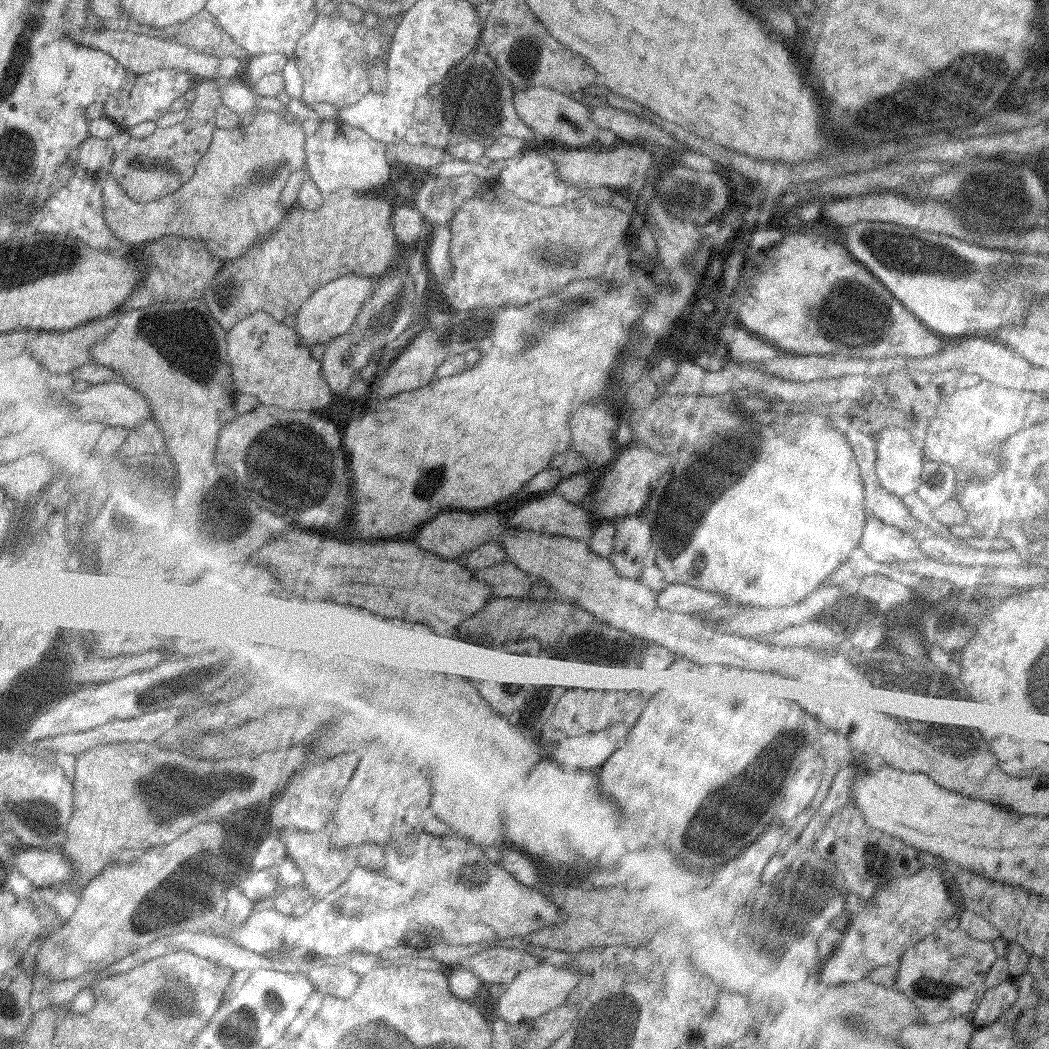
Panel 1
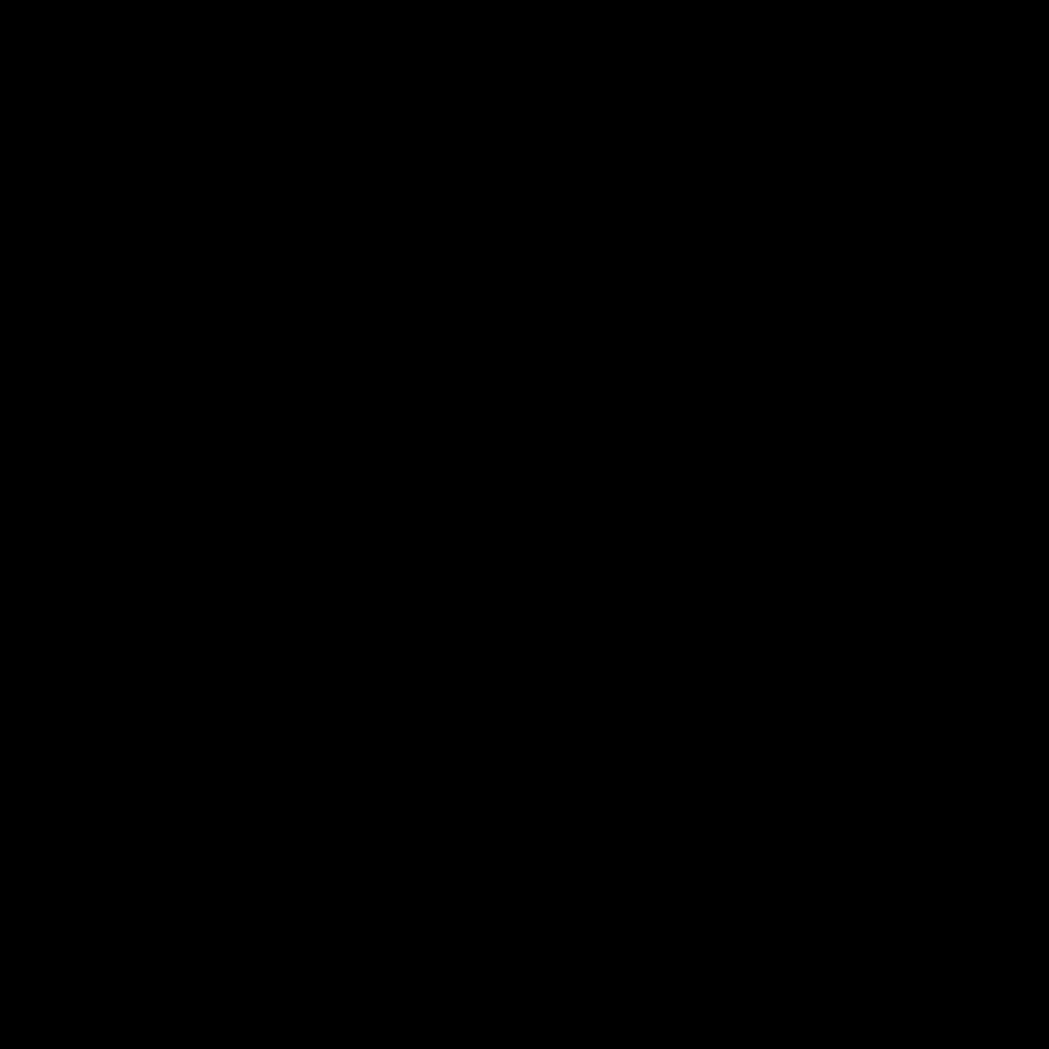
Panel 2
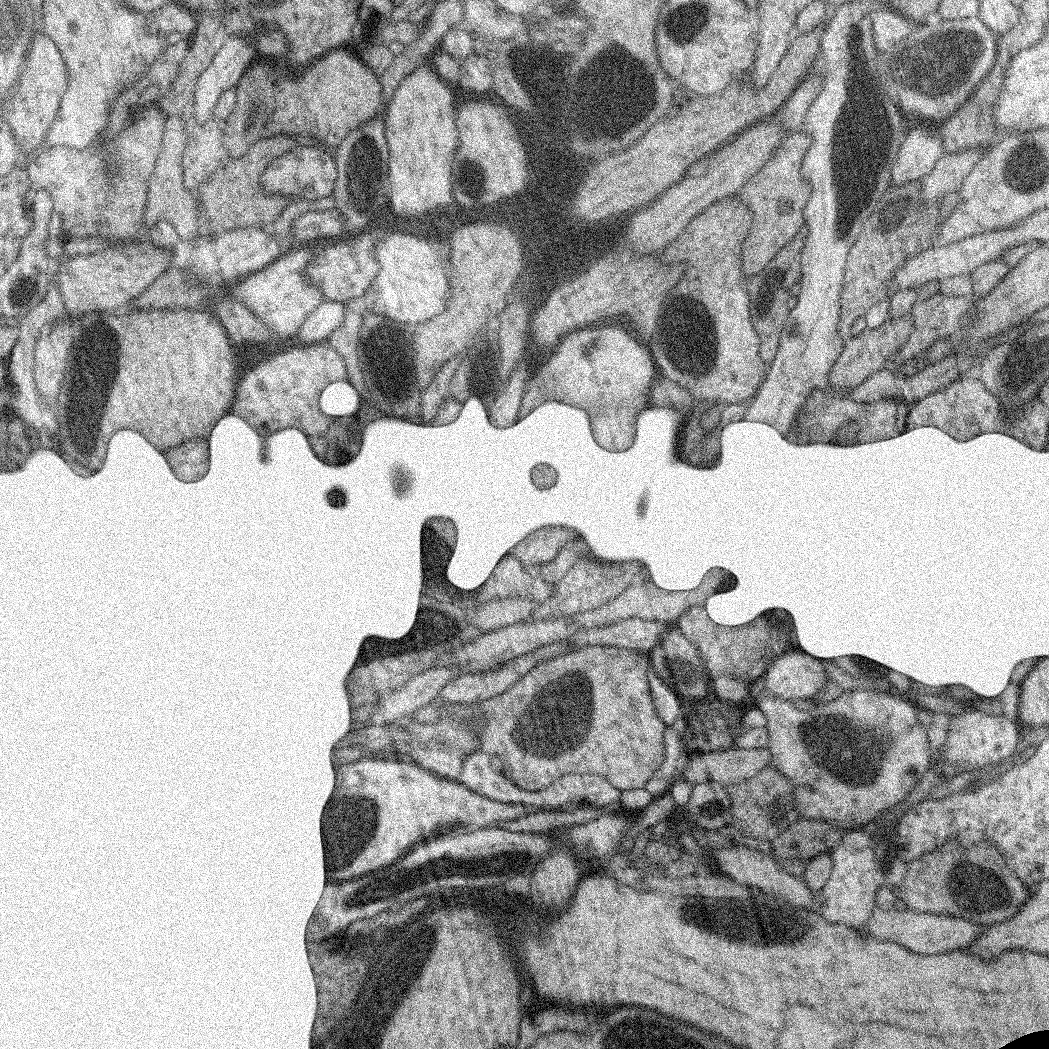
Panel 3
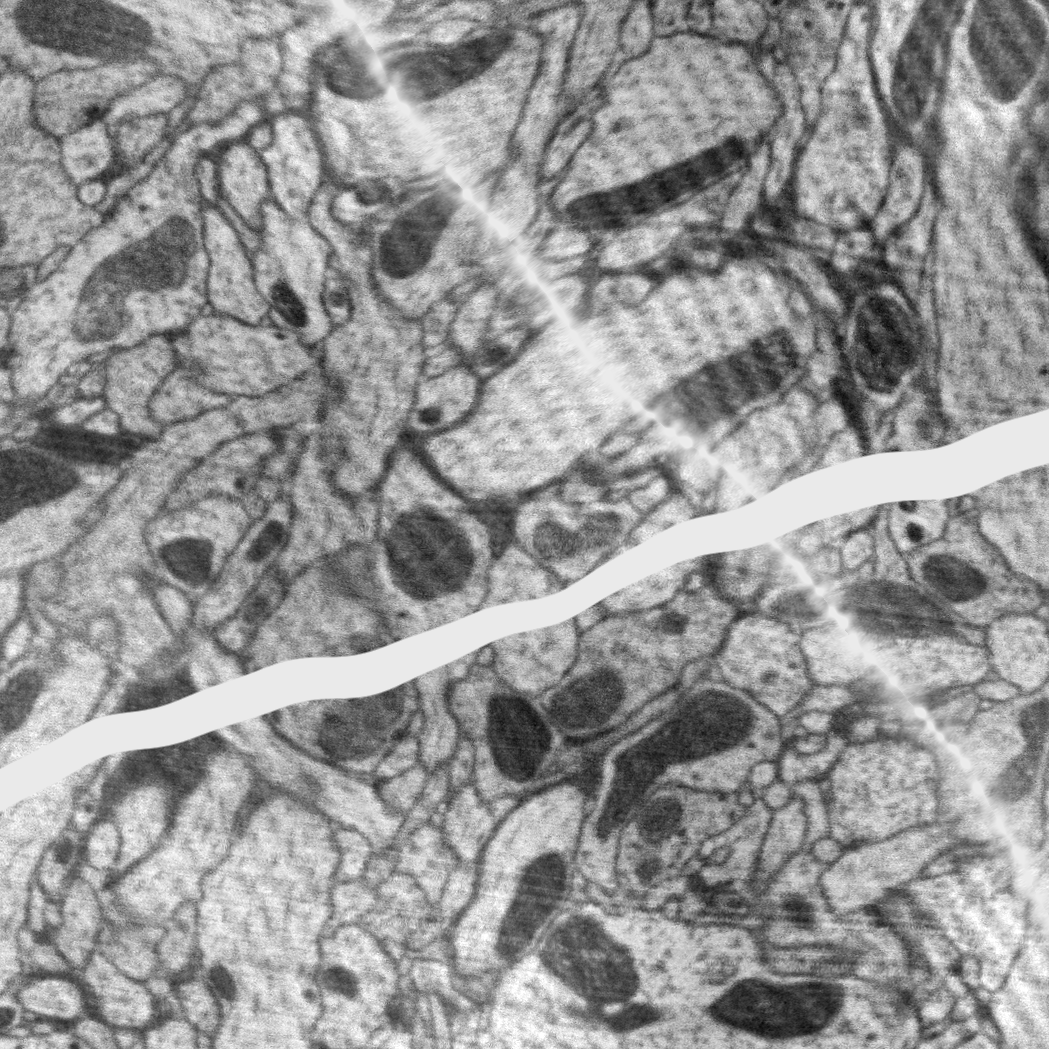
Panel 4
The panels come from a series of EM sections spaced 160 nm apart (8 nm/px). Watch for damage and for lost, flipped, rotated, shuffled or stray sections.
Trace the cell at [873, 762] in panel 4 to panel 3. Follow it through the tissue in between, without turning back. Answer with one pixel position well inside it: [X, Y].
[975, 741]

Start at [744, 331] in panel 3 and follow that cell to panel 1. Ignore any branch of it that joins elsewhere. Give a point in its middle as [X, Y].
[172, 356]

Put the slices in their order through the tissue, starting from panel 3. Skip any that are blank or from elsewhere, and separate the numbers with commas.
3, 1, 4

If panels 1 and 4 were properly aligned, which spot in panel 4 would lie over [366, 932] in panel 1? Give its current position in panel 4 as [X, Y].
[73, 294]

